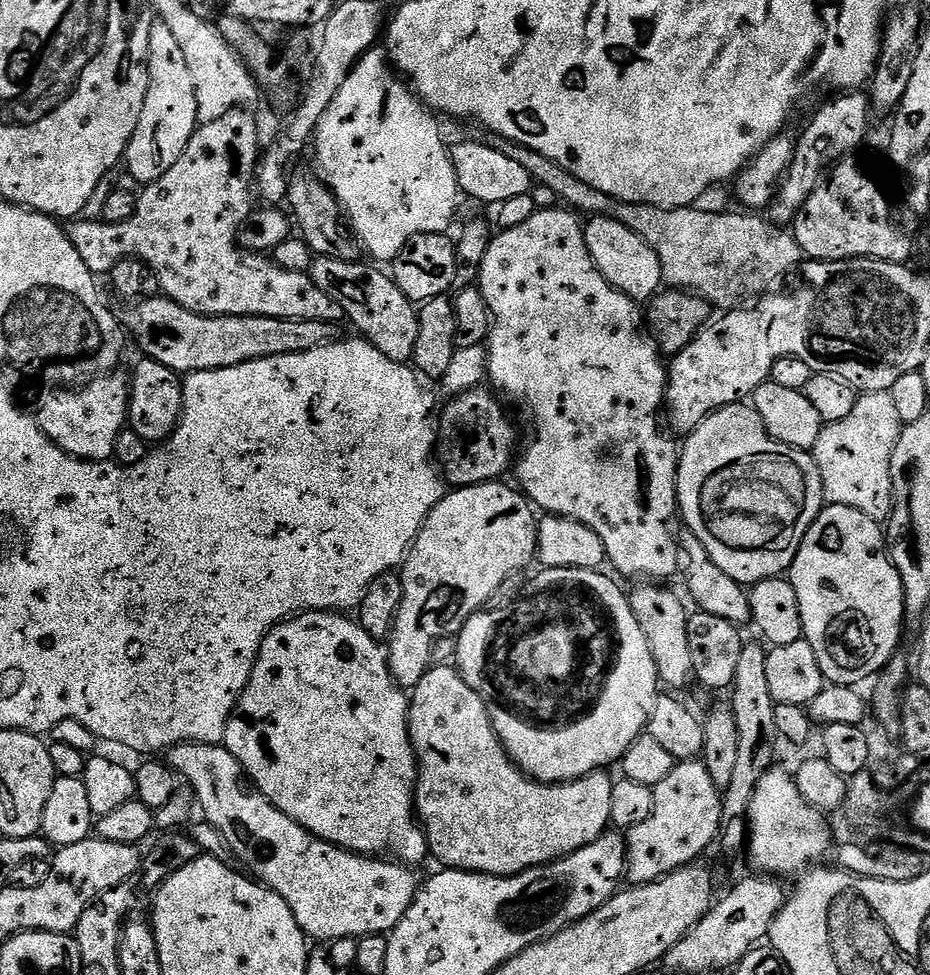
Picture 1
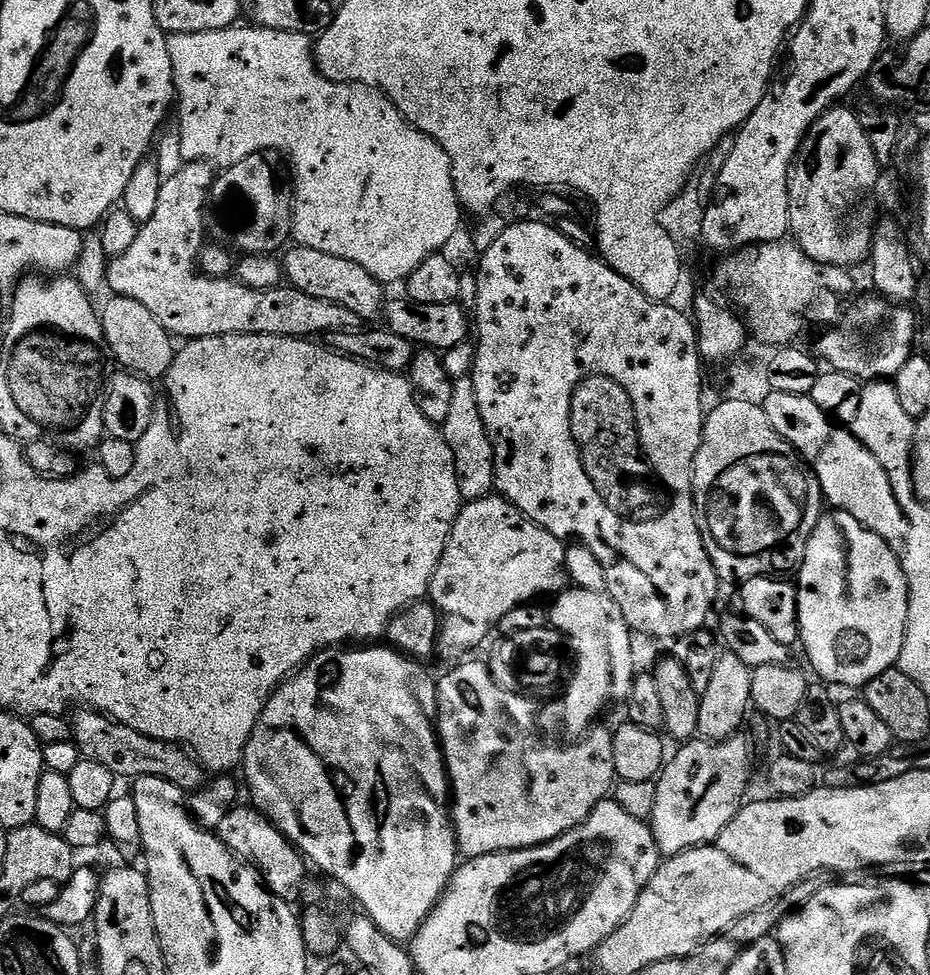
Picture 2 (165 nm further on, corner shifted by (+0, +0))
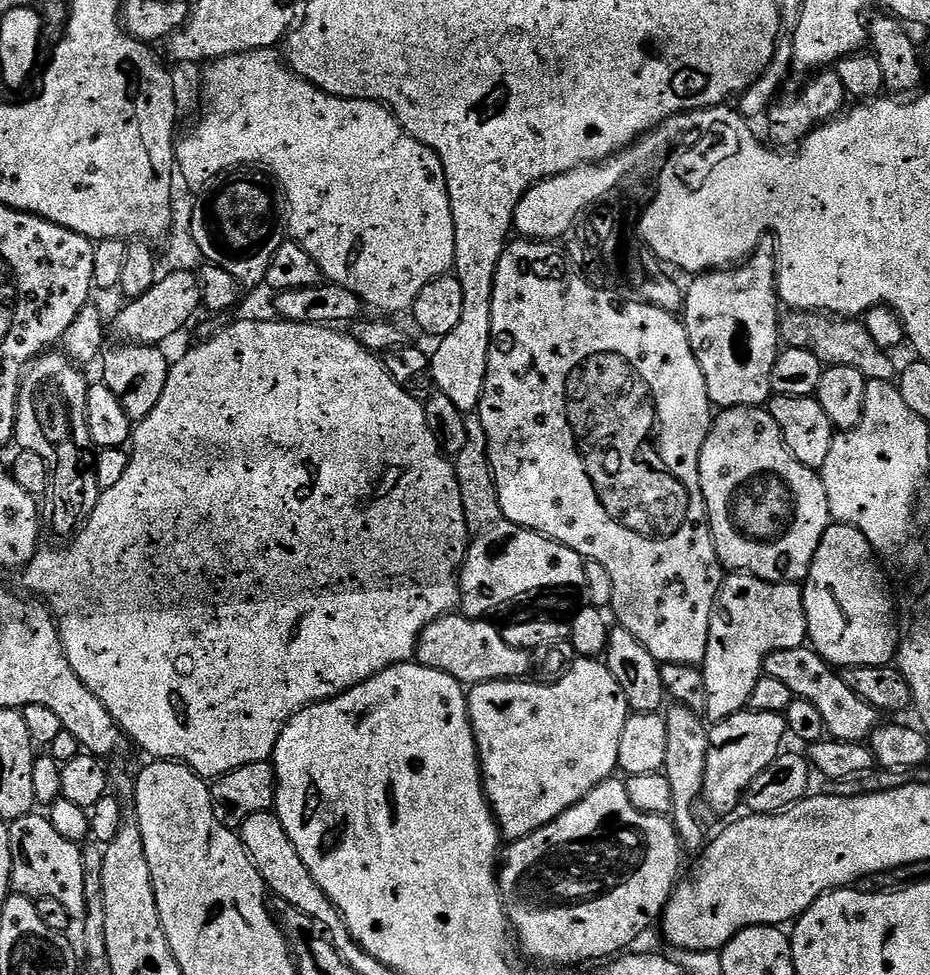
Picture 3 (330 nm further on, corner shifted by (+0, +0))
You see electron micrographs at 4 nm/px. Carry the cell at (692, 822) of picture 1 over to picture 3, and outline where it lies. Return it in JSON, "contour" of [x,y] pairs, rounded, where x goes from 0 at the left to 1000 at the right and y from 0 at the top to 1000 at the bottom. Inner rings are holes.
{"contour":[[[801,728],[785,736],[767,742],[761,753],[761,772],[757,790],[756,824],[770,833],[787,833],[797,828],[800,811],[839,774],[845,744],[837,730]]]}

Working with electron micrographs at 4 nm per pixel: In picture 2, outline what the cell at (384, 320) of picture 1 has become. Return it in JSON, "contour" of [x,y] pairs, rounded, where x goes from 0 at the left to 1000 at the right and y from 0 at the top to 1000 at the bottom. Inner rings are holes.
{"contour":[[[314,252],[304,259],[303,270],[306,288],[313,294],[325,302],[333,302],[333,306],[346,306],[351,310],[372,314],[372,318],[381,318],[388,329],[400,330],[396,328],[408,325],[415,315],[414,292],[397,276],[385,273],[385,269],[359,265],[359,261],[346,261],[346,256]]]}

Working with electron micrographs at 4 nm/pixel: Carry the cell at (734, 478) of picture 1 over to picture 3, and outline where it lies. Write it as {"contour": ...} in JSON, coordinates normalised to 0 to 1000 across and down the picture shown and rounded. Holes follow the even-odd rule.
{"contour":[[[820,417],[784,418],[775,422],[767,430],[766,440],[761,442],[761,448],[755,457],[755,466],[753,467],[753,497],[761,524],[761,538],[766,545],[766,555],[770,561],[772,572],[780,584],[802,587],[806,591],[814,591],[833,599],[860,599],[868,595],[873,573],[880,564],[880,556],[884,556],[884,548],[892,536],[888,498],[882,492],[878,481],[869,480],[862,474],[858,474],[858,470],[854,470],[854,466],[849,466],[849,462],[841,449],[841,441],[837,441],[837,433],[832,433],[832,429],[825,421]]]}

